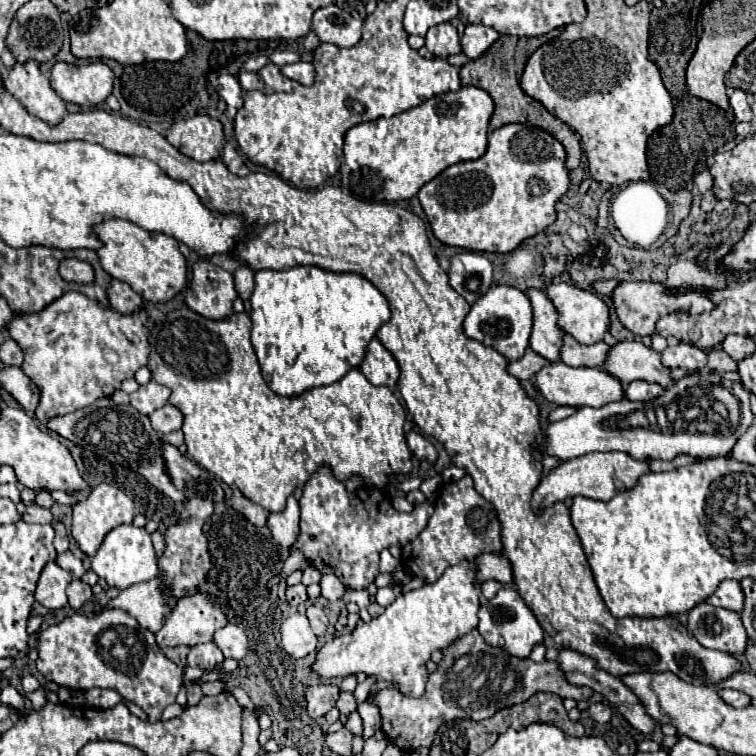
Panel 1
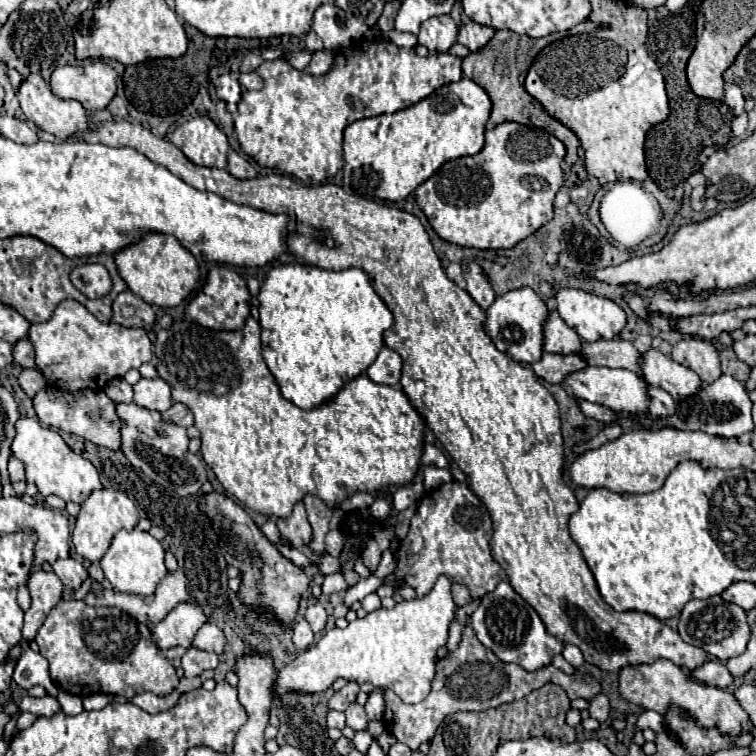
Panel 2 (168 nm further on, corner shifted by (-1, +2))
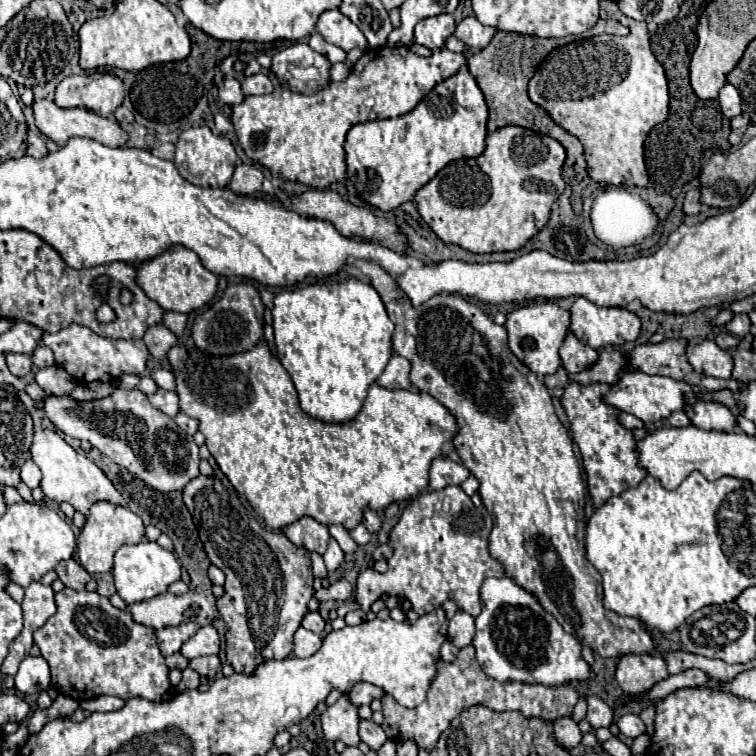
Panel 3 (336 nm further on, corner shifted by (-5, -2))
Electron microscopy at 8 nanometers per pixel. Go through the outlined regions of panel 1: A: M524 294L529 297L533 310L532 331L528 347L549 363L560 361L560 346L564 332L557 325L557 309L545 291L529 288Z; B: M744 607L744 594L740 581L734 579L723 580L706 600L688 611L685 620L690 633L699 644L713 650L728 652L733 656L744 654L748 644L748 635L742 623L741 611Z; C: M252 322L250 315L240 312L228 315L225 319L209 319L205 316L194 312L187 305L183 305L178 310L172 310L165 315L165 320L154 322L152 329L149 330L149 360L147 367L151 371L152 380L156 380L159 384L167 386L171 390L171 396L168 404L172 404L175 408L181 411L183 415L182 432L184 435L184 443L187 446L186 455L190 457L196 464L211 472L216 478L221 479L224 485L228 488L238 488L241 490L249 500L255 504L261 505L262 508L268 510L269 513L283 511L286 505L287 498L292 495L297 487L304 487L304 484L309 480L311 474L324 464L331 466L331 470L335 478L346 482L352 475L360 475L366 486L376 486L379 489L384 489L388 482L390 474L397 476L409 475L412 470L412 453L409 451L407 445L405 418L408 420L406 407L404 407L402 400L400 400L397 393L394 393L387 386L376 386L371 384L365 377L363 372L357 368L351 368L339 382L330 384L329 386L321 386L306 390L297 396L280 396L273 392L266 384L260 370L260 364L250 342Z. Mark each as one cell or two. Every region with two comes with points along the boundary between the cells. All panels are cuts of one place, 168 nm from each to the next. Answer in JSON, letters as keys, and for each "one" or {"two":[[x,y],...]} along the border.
{"A":"one","B":{"two":[[703,601],[721,607],[739,613]]},"C":"one"}

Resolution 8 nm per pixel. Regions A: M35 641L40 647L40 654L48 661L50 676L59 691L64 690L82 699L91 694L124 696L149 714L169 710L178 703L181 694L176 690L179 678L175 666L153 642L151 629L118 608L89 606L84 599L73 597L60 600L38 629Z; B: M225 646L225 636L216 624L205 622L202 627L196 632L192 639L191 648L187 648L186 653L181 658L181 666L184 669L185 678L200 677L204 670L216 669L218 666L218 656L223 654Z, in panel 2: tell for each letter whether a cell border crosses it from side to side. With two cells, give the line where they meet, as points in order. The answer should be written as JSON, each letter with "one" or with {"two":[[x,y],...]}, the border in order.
{"A":{"two":[[175,689],[163,695],[144,691],[137,693],[131,699]]},"B":{"two":[[191,647],[197,647],[204,651],[213,651],[218,655]]}}

